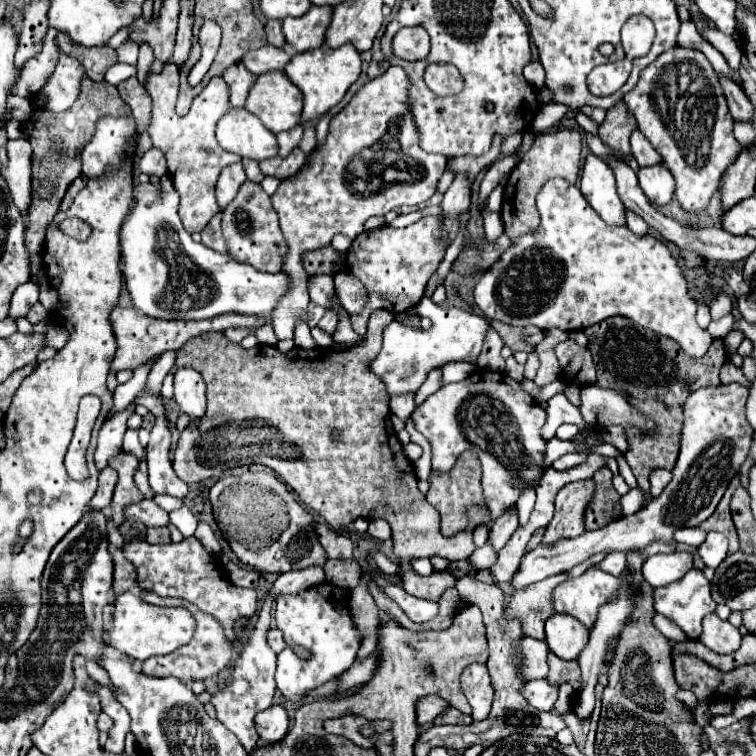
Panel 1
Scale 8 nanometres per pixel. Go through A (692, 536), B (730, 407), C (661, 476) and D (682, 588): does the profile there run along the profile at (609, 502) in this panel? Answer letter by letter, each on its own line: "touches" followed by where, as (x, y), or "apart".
A: apart
B: touches (603, 525)
C: apart
D: apart

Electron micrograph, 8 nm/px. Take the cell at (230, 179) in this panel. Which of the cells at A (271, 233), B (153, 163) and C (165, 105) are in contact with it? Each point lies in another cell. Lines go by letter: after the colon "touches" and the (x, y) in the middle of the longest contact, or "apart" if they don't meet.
A: touches (234, 196)
B: apart
C: touches (218, 178)

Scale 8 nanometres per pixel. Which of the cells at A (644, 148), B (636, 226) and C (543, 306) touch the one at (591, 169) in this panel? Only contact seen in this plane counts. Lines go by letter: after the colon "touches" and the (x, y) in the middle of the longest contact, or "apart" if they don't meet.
A: apart
B: touches (625, 218)
C: touches (598, 213)

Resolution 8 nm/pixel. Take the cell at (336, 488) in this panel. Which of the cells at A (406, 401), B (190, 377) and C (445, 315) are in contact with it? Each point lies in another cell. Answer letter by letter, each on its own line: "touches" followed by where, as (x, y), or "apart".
A: touches (390, 406)
B: touches (205, 387)
C: touches (378, 377)

